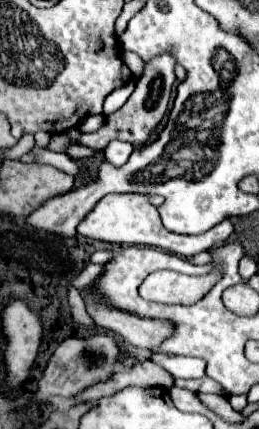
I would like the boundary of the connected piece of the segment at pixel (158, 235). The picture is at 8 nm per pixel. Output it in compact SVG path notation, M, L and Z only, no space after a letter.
M107 194L99 200L99 204L95 204L95 208L77 226L77 232L81 236L109 242L109 244L143 244L143 246L147 244L147 246L163 248L177 256L195 256L203 250L209 250L211 246L221 246L231 236L233 224L229 220L223 220L221 224L213 226L209 232L203 232L199 236L181 236L181 234L173 234L163 228L157 208L147 202L147 196L143 196L143 194Z

